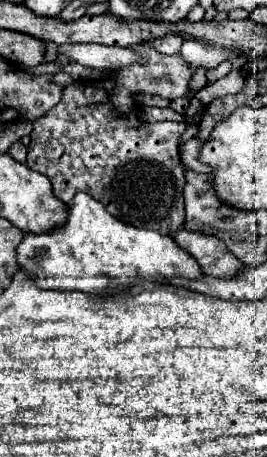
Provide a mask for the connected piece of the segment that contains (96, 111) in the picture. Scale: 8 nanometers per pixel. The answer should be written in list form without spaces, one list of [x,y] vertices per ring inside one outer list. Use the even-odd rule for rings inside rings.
[[[150,42],[132,46],[138,50],[146,64],[132,64],[128,68],[116,70],[109,78],[96,82],[74,82],[64,88],[60,104],[56,104],[48,114],[34,120],[34,130],[30,134],[32,142],[28,148],[28,168],[46,174],[54,186],[54,194],[60,202],[68,206],[74,194],[86,192],[96,198],[106,210],[126,224],[136,228],[150,228],[160,234],[174,234],[184,226],[184,168],[180,162],[178,146],[180,136],[186,130],[186,122],[162,121],[140,122],[134,96],[136,94],[158,94],[162,98],[180,98],[188,94],[188,84],[192,80],[190,66],[180,58],[180,54],[164,56],[158,54]]]

